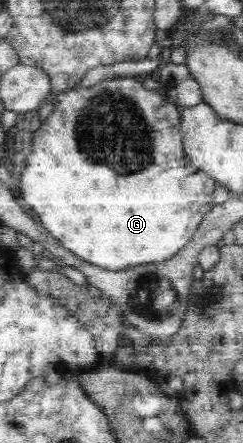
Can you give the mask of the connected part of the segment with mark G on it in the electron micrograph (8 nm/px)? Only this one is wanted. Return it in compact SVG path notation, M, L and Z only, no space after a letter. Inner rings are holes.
M111 75L104 76L103 79L99 79L97 83L92 85L79 85L65 91L52 92L46 98L46 102L51 104L52 111L41 125L42 128L31 134L30 143L33 146L33 152L28 157L27 165L25 165L21 177L21 189L24 194L21 200L40 223L67 249L70 249L85 261L90 261L95 265L113 271L165 261L171 255L175 255L179 249L191 241L191 237L203 222L205 215L212 211L212 207L215 205L213 195L215 195L215 189L219 185L211 175L197 169L192 164L191 159L188 159L187 152L184 151L181 133L181 108L162 92L149 91L141 83L142 81L137 80L135 76ZM145 149L149 149L149 153L151 153L151 163L149 163L149 159L143 157Z

